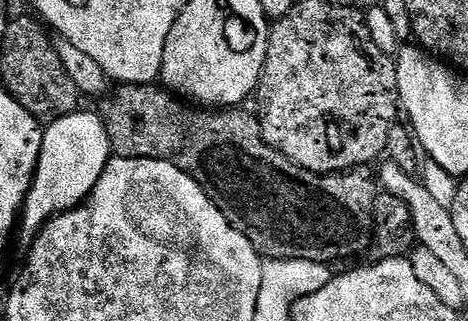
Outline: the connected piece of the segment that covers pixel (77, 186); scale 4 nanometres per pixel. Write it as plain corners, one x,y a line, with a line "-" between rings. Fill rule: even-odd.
82,113
55,118
45,127
34,182
20,215
20,234
26,240
34,239
54,215
80,205
90,195
92,188
96,188
104,168
110,162
112,151
106,123
97,113

